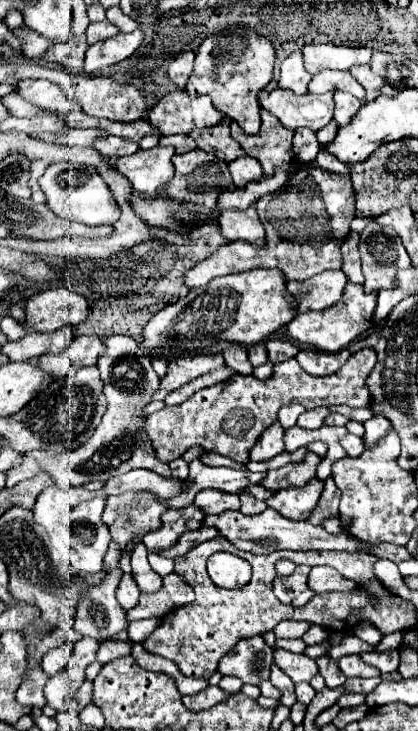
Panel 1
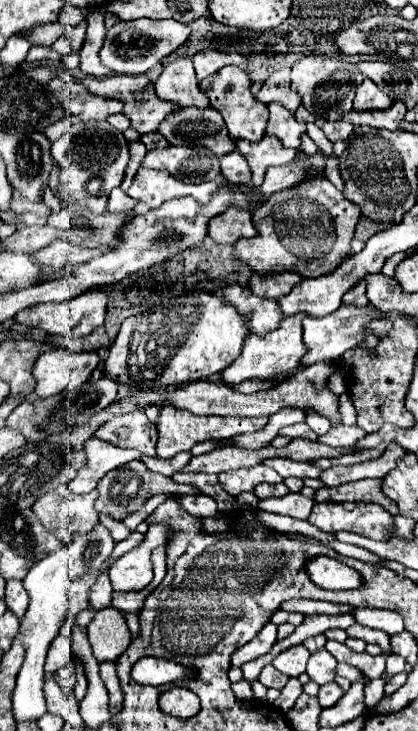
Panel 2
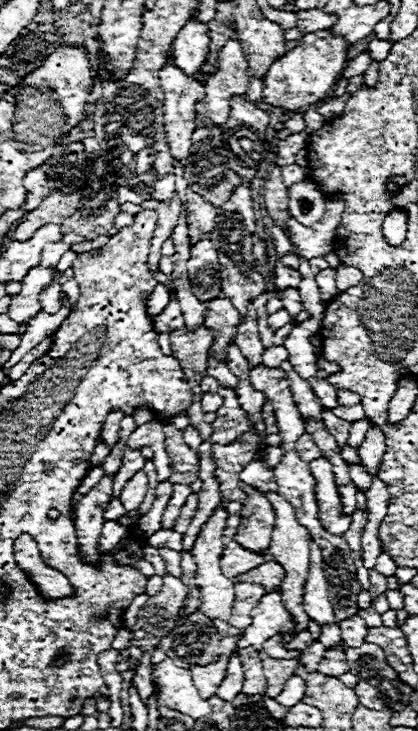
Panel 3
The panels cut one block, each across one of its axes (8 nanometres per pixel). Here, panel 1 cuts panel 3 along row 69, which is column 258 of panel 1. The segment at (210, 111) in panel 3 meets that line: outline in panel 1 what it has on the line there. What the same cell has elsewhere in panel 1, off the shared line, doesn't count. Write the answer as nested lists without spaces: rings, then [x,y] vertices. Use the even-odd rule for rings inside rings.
[[[248,208],[244,212],[238,210],[224,210],[218,216],[220,234],[226,240],[246,240],[254,246],[264,246],[264,226],[258,220],[258,214],[254,208]]]

